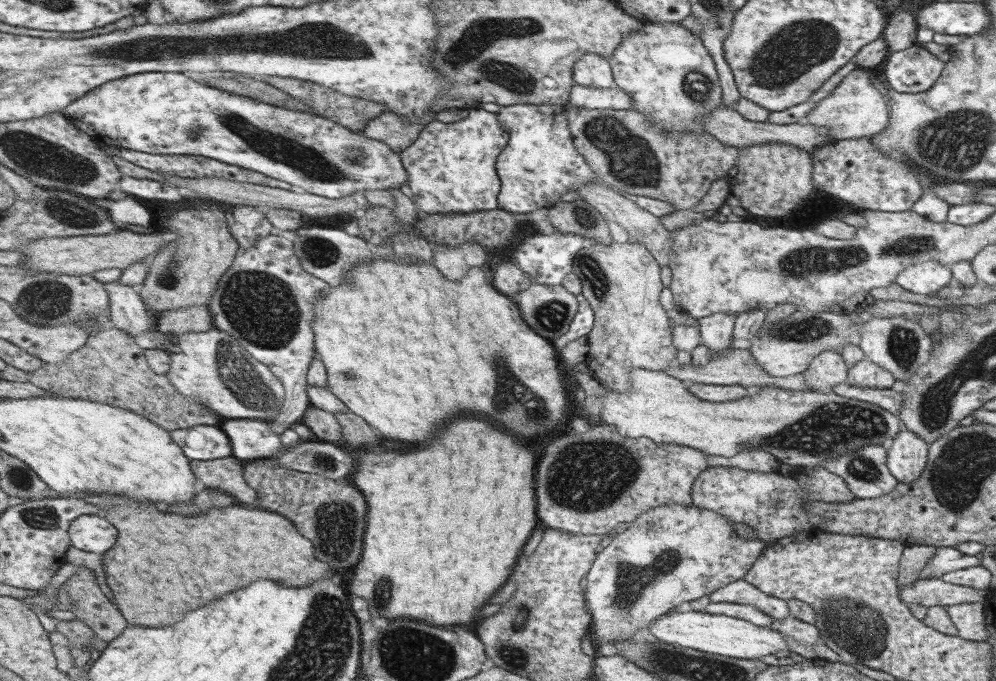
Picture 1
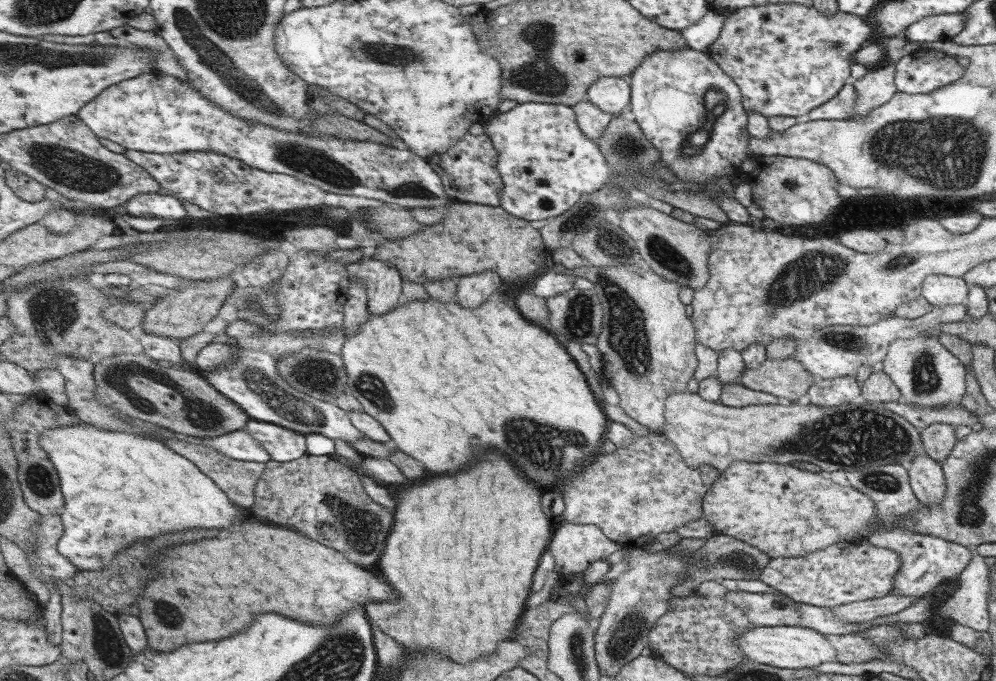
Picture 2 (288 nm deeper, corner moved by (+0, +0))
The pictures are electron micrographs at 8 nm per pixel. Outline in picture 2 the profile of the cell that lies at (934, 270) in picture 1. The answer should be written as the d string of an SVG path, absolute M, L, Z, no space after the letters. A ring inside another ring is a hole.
M929 274L921 282L921 296L933 304L965 304L969 294L967 282L963 278L943 276L943 274Z

